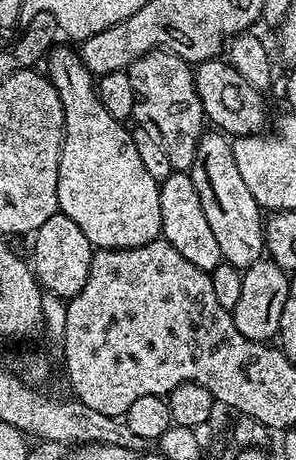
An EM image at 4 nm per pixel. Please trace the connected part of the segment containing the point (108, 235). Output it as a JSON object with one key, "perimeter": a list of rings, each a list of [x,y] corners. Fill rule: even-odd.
{"perimeter":[[[54,46],[47,56],[47,78],[59,93],[65,118],[65,135],[61,139],[57,178],[57,206],[60,214],[71,217],[71,221],[75,221],[79,229],[83,229],[87,241],[91,241],[95,249],[118,251],[147,245],[161,235],[160,182],[151,177],[151,173],[147,173],[147,168],[143,166],[143,160],[139,158],[139,149],[135,149],[130,128],[122,120],[111,117],[107,109],[103,109],[103,101],[99,101],[97,96],[95,76],[87,69],[87,65],[83,65],[80,54],[74,48],[72,51],[69,47],[61,46]]]}

